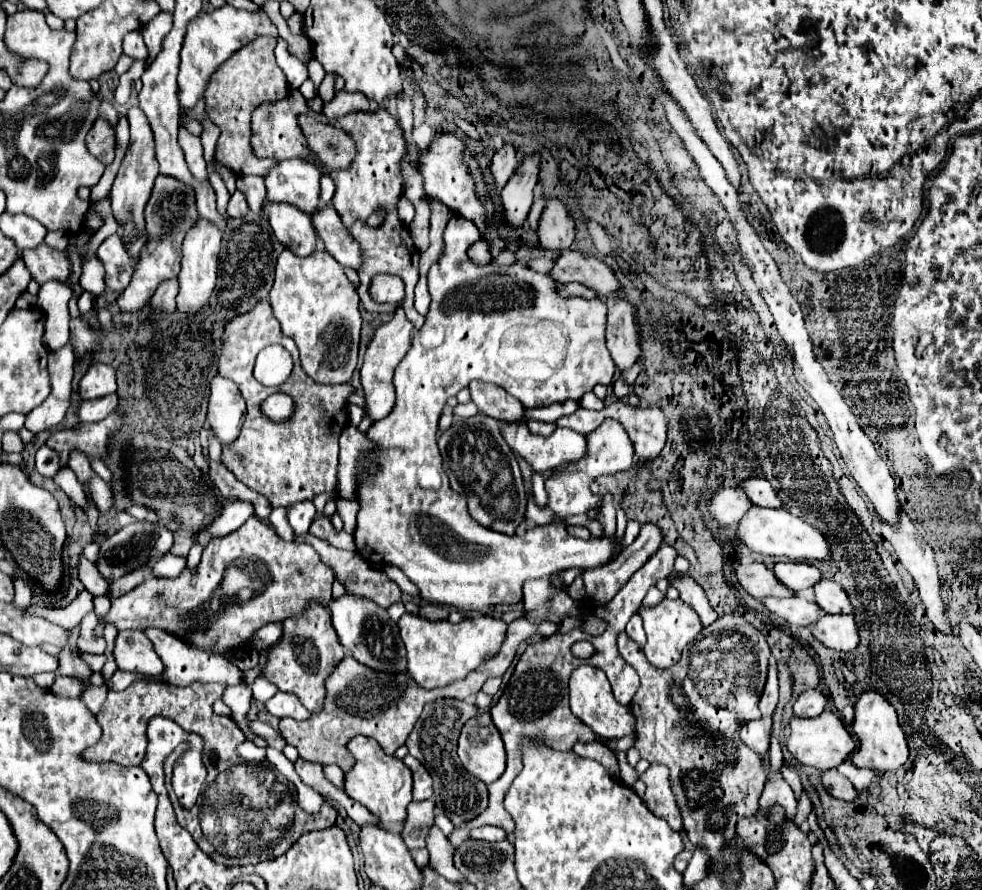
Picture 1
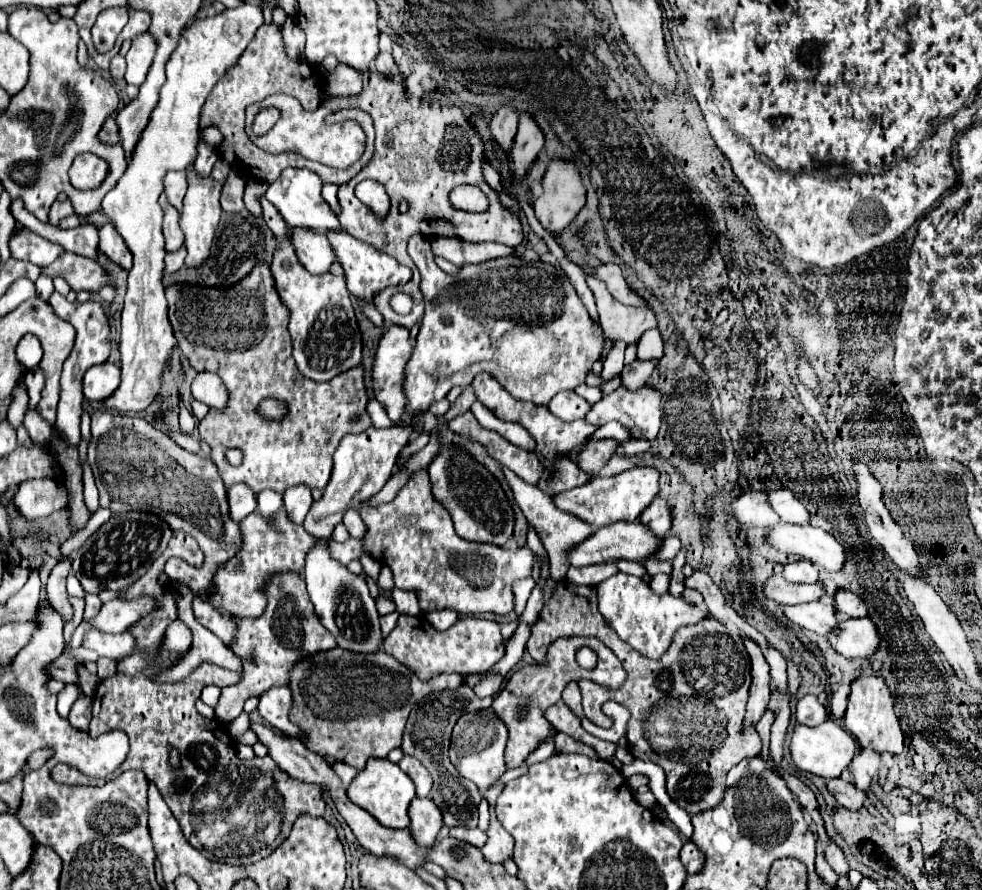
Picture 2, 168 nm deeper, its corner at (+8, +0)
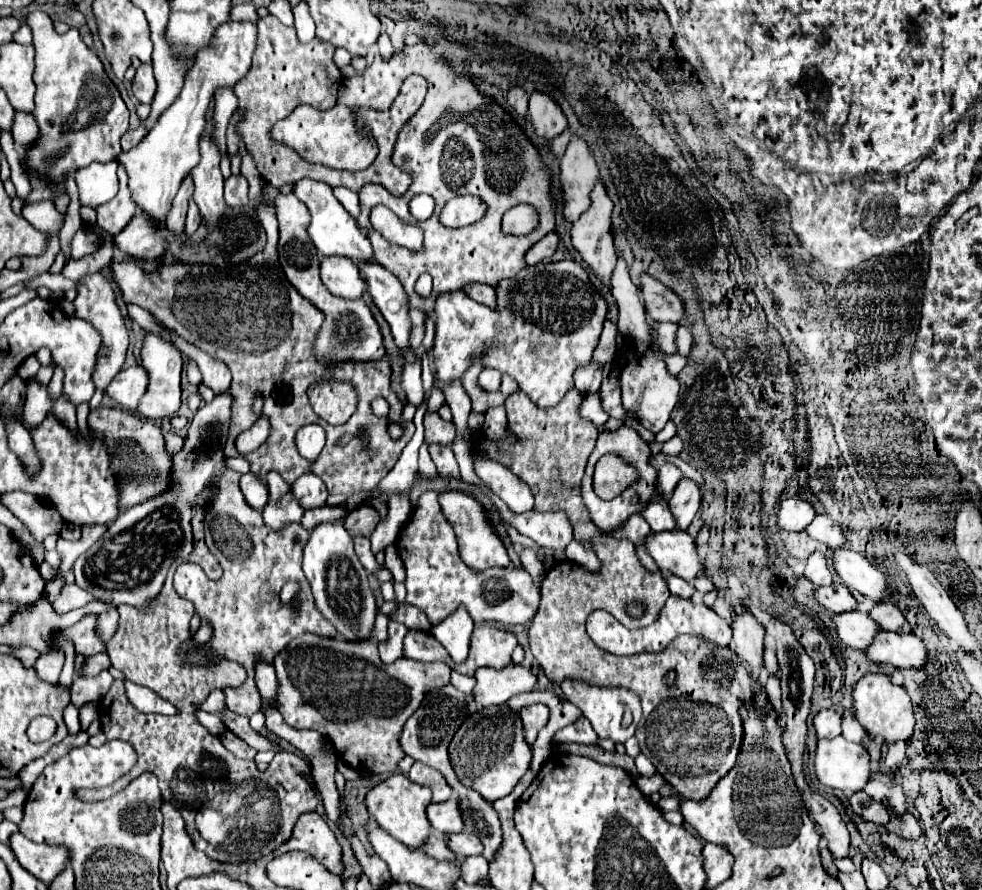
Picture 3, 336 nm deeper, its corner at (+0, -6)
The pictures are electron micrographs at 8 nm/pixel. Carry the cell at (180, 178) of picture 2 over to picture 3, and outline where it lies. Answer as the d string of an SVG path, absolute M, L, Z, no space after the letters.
M191 201L189 203L189 213L187 213L187 221L185 221L185 235L193 235L201 225L201 215L197 205Z

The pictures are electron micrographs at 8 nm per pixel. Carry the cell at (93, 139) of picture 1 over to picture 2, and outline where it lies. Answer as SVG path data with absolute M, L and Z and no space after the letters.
M113 117L105 119L105 123L103 123L103 127L101 127L101 131L99 131L97 137L99 137L99 141L103 145L115 145L115 143L119 143L119 129L117 129L117 123L115 123Z

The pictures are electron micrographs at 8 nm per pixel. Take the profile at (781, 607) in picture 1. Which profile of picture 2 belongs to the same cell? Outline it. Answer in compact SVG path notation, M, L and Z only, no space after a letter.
M811 601L803 605L783 605L783 613L791 623L819 635L827 635L831 627L837 623L833 605L825 601Z

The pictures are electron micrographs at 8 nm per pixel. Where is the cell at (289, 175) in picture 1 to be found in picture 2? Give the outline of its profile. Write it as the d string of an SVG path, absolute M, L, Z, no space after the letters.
M285 169L277 181L273 181L265 193L265 197L279 209L283 215L285 223L289 227L307 227L307 229L317 229L317 231L331 231L339 229L339 221L335 213L329 209L329 205L321 197L321 179L317 173L309 169Z

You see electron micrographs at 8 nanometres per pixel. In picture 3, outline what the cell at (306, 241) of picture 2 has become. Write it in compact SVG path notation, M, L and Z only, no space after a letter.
M323 259L321 279L327 289L341 299L361 299L365 281L359 275L359 267L351 259Z

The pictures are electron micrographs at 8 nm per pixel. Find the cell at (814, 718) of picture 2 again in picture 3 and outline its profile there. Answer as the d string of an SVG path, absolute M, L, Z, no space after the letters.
M833 709L819 711L815 715L813 723L815 723L815 731L817 731L819 739L833 739L833 737L841 735L841 717Z

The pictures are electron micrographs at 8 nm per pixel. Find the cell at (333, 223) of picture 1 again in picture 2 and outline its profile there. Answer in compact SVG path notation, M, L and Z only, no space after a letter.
M343 229L341 231L327 231L325 233L333 251L335 251L335 257L337 261L341 263L343 271L345 271L345 279L347 279L347 289L351 295L355 297L363 297L363 299L373 299L373 295L377 291L381 291L383 287L387 285L405 285L409 279L411 279L411 269L397 263L393 257L377 251L375 247L347 235Z

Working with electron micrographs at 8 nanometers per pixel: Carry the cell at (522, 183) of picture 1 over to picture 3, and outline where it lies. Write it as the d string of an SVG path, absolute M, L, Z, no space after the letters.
M533 91L529 97L529 117L535 131L541 137L553 139L567 129L567 117L563 109L543 91Z

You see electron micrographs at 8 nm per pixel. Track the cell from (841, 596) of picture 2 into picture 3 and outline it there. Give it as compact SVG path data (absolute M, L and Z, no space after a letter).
M879 603L871 609L871 617L881 625L885 631L895 631L895 633L911 633L911 625L905 619L903 611L897 609L893 603Z

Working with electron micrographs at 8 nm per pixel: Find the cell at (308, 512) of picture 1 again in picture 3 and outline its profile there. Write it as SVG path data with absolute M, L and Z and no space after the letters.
M313 473L299 477L291 485L291 489L293 489L293 495L299 499L303 509L313 509L313 507L325 505L327 495L329 495L325 483L317 475L313 475Z

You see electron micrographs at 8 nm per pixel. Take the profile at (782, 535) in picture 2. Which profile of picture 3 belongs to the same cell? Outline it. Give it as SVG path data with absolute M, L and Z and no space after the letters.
M851 549L833 551L833 567L839 573L849 589L867 595L873 603L881 603L893 591L887 587L887 577L879 569L875 569L863 555Z

